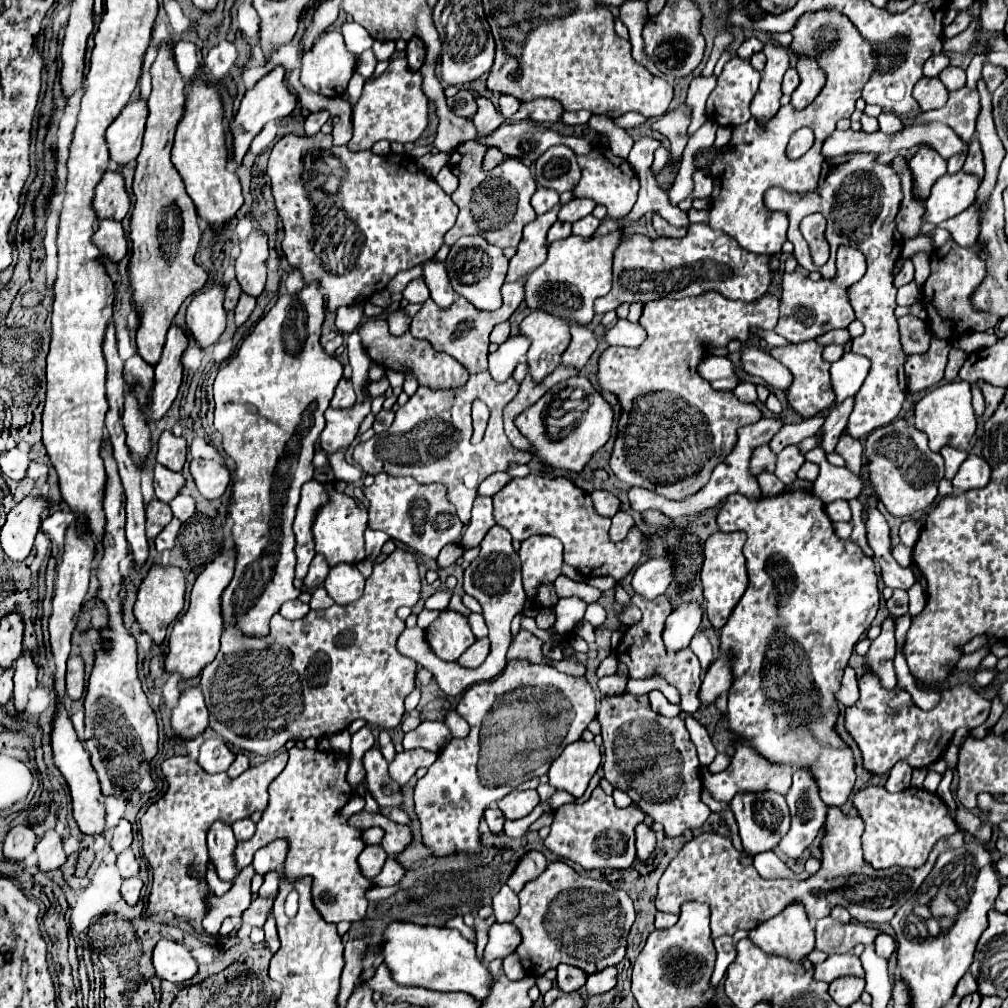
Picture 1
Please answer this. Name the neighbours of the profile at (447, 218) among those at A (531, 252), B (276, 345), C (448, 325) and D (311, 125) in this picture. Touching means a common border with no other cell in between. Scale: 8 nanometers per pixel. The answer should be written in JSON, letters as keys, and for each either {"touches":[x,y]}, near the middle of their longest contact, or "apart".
{"A":"apart","B":{"touches":[321,292]},"C":"apart","D":{"touches":[313,135]}}

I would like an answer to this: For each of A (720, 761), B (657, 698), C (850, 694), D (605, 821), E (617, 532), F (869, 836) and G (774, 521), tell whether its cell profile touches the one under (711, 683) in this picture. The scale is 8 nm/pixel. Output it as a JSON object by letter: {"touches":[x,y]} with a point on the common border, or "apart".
{"A":"apart","B":"apart","C":"apart","D":"apart","E":"apart","F":"apart","G":{"touches":[729,671]}}

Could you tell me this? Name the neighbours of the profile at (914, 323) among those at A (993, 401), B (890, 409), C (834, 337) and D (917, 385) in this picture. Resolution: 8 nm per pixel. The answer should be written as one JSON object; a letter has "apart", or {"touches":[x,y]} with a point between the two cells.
{"A":"apart","B":{"touches":[899,339]},"C":"apart","D":{"touches":[922,353]}}

